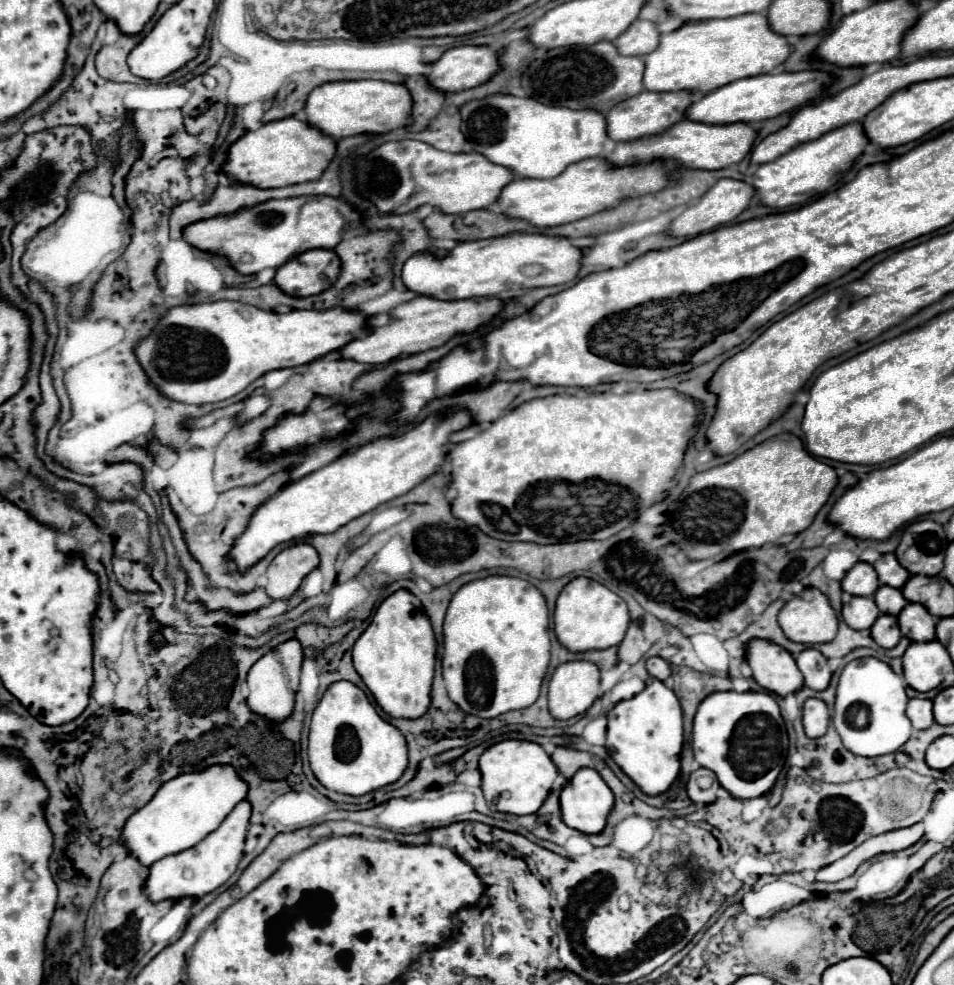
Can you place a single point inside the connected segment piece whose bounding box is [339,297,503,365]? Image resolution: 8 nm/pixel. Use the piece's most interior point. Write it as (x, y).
(420, 324)

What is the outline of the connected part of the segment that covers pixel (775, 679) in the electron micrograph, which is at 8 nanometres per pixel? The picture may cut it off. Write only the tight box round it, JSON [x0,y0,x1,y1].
[749,641,803,697]

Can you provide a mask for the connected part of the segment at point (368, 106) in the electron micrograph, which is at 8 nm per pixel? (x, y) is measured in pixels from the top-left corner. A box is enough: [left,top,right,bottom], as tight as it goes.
[303,81,411,139]

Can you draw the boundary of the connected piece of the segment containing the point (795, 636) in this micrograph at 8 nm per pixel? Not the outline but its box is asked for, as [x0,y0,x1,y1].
[777,587,837,645]

